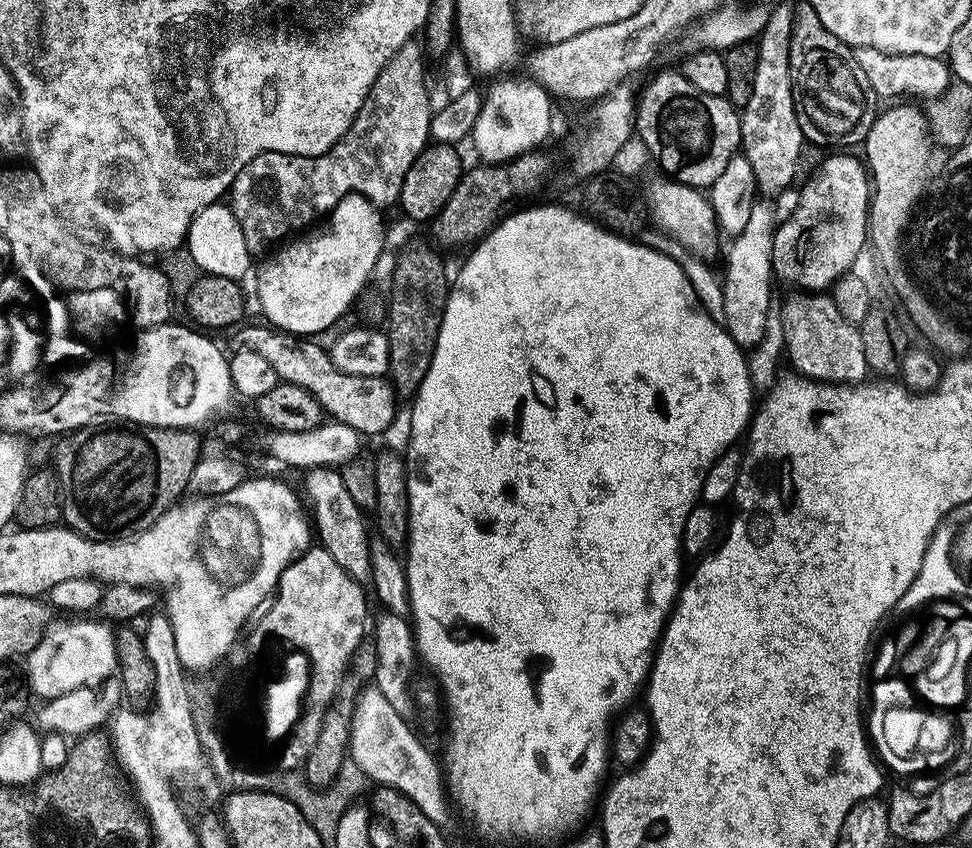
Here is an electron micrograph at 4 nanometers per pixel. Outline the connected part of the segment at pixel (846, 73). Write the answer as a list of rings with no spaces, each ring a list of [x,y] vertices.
[[[818,10],[814,14],[792,14],[790,70],[798,126],[802,126],[805,141],[832,148],[828,150],[852,150],[855,144],[863,145],[878,115],[874,86],[858,66],[855,51],[822,26]]]

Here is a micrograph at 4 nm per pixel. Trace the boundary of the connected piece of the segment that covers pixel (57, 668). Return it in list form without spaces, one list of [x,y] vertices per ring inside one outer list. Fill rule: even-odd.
[[[95,621],[66,625],[56,622],[49,627],[43,644],[34,654],[38,662],[30,668],[32,688],[43,701],[49,702],[82,688],[100,689],[107,679],[117,675],[120,667],[115,629]]]

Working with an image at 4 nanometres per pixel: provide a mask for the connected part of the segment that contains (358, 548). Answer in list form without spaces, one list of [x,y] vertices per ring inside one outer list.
[[[332,468],[311,469],[302,487],[312,515],[314,530],[321,544],[331,557],[356,581],[371,581],[371,535],[368,534],[365,513],[351,497],[339,471]]]

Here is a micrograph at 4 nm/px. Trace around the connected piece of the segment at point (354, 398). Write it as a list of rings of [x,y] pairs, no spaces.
[[[271,326],[263,327],[246,329],[240,336],[239,347],[266,358],[266,362],[274,366],[283,383],[306,390],[323,406],[325,413],[333,421],[350,426],[360,432],[362,437],[380,436],[391,430],[392,423],[396,420],[398,403],[391,379],[383,376],[358,378],[342,374],[334,366],[329,349],[319,348],[315,339],[294,336]]]

